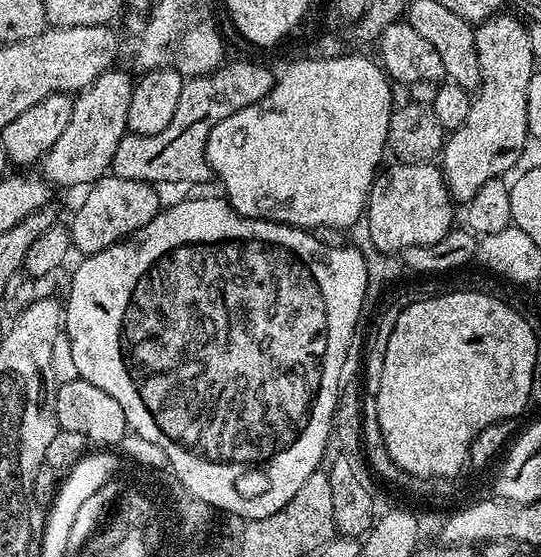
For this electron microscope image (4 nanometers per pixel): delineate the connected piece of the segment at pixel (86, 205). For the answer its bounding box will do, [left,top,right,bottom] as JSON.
[70,173,162,256]

